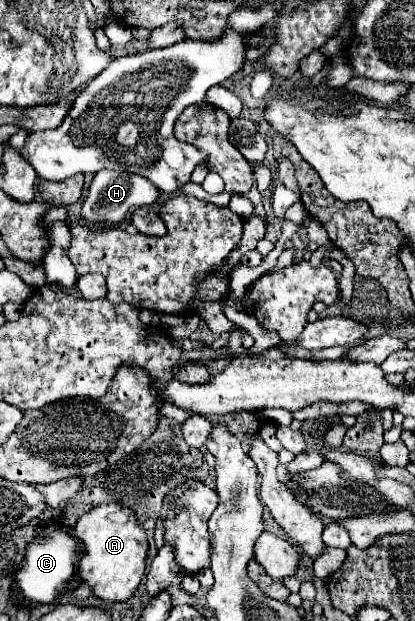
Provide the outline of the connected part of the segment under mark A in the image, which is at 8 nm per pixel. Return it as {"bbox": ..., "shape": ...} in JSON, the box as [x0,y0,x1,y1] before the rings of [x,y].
{"bbox":[74,501,148,603],"shape":[[[110,501],[84,513],[76,523],[74,535],[84,543],[84,555],[78,565],[80,577],[92,587],[94,595],[110,603],[126,601],[134,595],[142,581],[148,555],[148,539],[136,515],[128,511],[128,507],[120,507],[120,503]]]}

